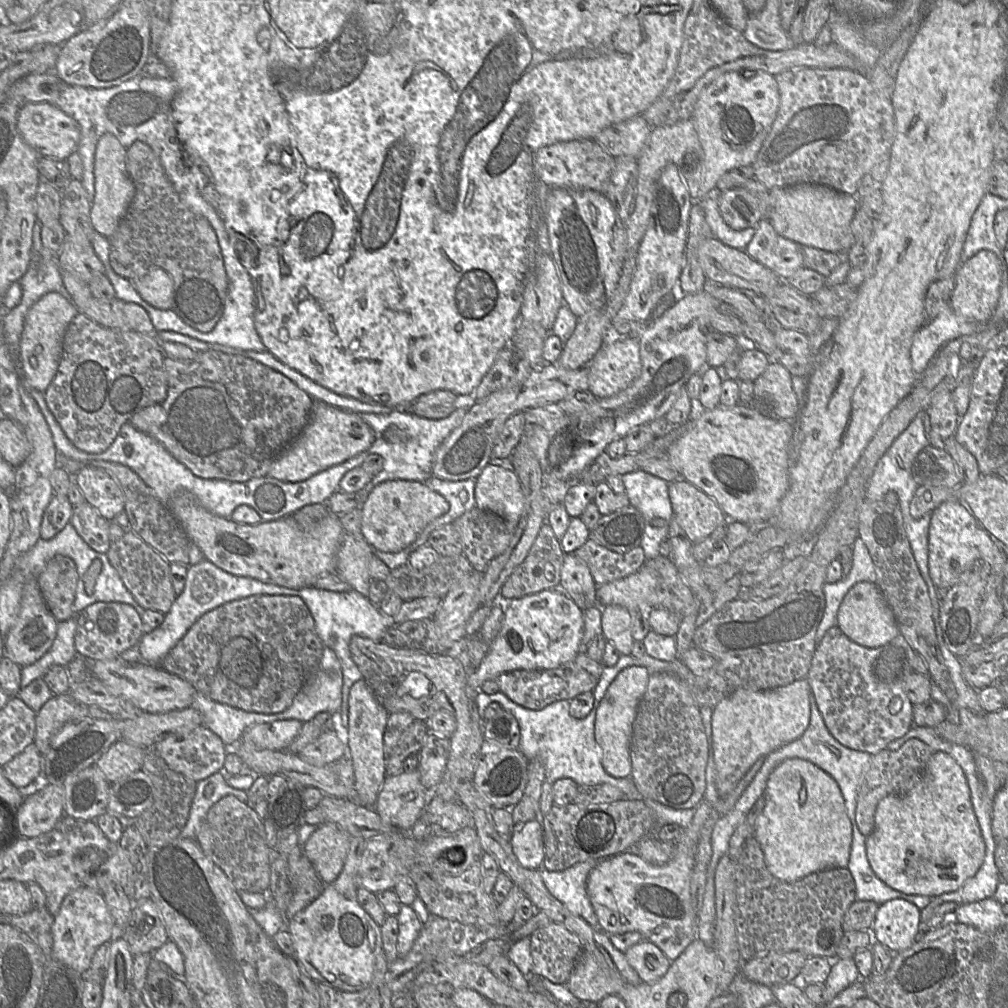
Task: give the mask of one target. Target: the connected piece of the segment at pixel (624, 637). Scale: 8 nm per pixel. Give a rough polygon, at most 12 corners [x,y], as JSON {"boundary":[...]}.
{"boundary":[[602,608],[602,634],[630,655],[633,612]]}

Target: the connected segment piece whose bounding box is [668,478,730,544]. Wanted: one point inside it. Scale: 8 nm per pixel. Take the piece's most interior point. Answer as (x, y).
(698, 514)

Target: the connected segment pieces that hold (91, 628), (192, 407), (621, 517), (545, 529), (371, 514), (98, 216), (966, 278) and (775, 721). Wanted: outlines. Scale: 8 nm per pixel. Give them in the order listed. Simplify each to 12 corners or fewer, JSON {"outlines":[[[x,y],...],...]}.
{"outlines":[[[95,602],[76,615],[76,653],[120,658],[138,645],[129,604]],[[164,357],[129,421],[193,474],[264,477],[313,398],[247,357]],[[629,505],[602,515],[590,538],[611,551],[640,546],[643,515]],[[546,521],[501,588],[503,603],[560,589],[564,551]],[[388,480],[362,504],[373,550],[397,553],[450,505],[424,482]],[[111,133],[96,145],[90,218],[107,238],[136,193],[127,148]],[[980,250],[960,264],[954,313],[987,323],[1000,297],[1004,261]],[[807,678],[738,688],[713,709],[716,789],[810,722]]]}

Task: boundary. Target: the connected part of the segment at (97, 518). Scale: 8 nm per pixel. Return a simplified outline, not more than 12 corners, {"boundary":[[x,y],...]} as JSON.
{"boundary":[[90,504],[74,506],[70,522],[95,551],[107,553],[110,521]]}

